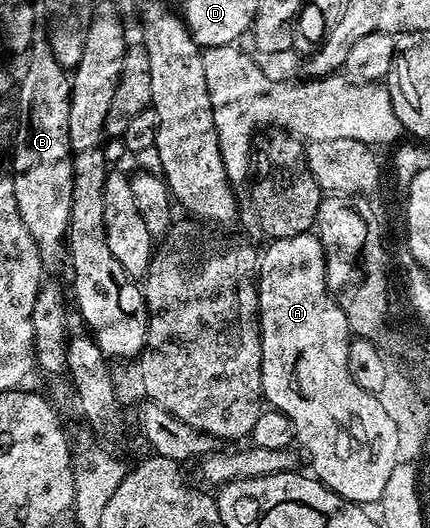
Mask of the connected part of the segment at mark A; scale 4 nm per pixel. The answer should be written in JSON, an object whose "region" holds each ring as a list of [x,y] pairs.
{"region":[[[317,232],[274,239],[260,253],[258,262],[258,330],[262,333],[262,396],[271,410],[278,410],[291,420],[294,441],[310,460],[313,476],[346,501],[363,507],[381,502],[388,478],[399,464],[397,441],[400,426],[387,417],[383,402],[364,391],[352,379],[348,351],[352,334],[344,311],[334,301],[326,285],[326,252]]]}

